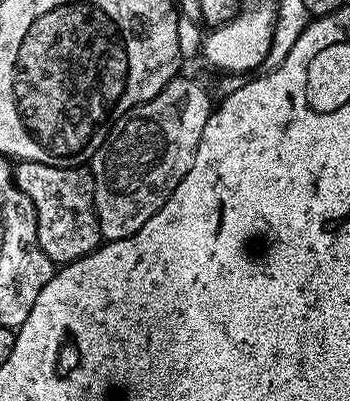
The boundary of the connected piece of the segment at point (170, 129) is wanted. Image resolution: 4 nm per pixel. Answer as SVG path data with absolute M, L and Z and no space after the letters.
M176 77L170 79L149 101L139 103L127 115L117 120L107 139L89 160L89 170L95 179L95 216L99 222L99 234L104 240L128 239L135 235L153 213L157 213L169 201L173 189L181 185L185 173L193 169L197 157L197 145L201 133L205 133L205 121L209 121L213 102L207 91L195 79Z

